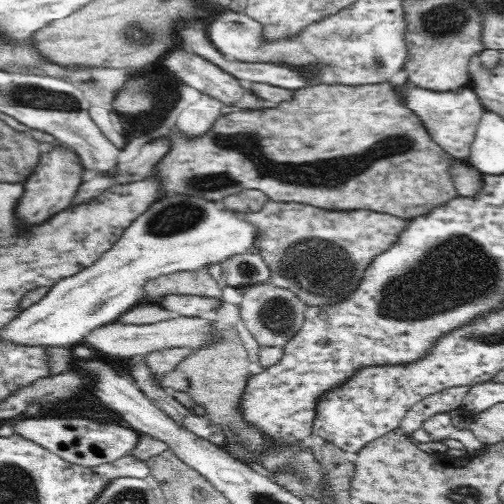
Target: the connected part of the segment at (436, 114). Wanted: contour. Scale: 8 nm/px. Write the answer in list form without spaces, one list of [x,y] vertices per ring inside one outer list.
[[[407,82],[402,85],[394,85],[392,89],[394,89],[398,101],[418,115],[418,119],[426,127],[428,135],[432,137],[432,142],[444,149],[451,157],[468,161],[478,124],[480,124],[482,115],[487,111],[469,85],[446,92],[434,92]]]

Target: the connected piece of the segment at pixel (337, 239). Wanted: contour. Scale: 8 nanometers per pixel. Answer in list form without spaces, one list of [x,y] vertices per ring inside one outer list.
[[[269,199],[259,212],[244,212],[241,220],[254,226],[257,238],[254,246],[260,249],[260,256],[271,273],[272,284],[291,290],[307,305],[336,304],[358,286],[370,262],[390,248],[390,244],[406,229],[407,220],[370,210],[356,212],[334,212],[315,208],[308,204],[275,202]]]

